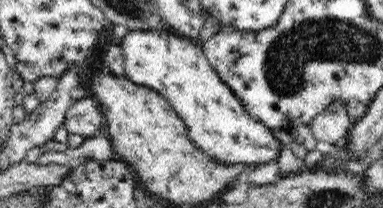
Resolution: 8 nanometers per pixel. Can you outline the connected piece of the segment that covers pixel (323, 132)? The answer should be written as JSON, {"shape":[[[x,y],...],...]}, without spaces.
{"shape":[[[339,104],[320,112],[308,126],[318,142],[336,142],[350,130],[348,115]]]}

